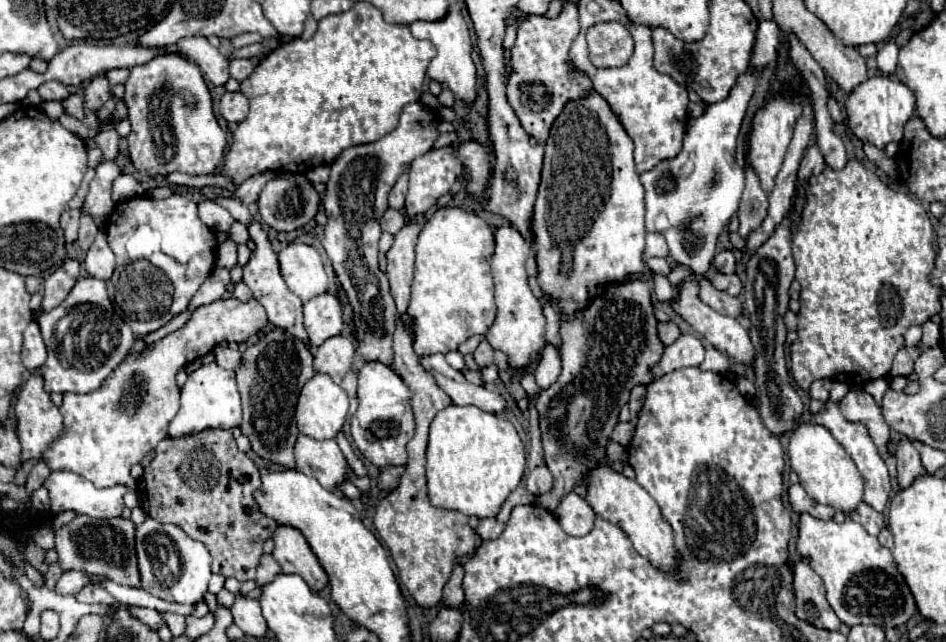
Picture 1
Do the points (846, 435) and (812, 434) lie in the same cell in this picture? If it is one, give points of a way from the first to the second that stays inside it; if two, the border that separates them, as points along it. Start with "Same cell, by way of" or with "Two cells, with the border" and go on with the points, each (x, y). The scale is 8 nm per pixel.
Two cells, with the border (811, 420), (814, 424), (822, 425), (825, 429), (829, 429), (831, 435), (853, 458), (857, 469), (865, 480), (863, 502)

